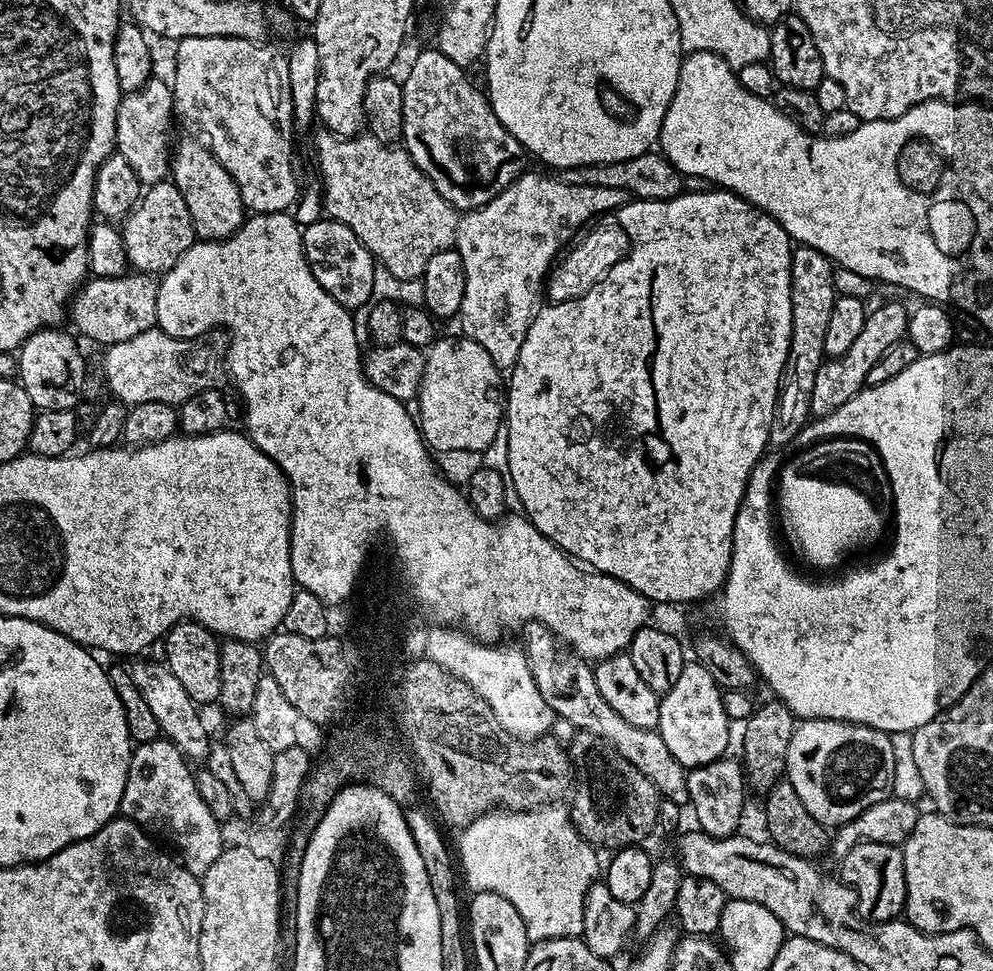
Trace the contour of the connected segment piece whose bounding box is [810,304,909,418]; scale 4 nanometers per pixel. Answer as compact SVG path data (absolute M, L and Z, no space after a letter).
M880 304L869 311L862 331L858 333L858 339L850 345L844 356L834 356L825 359L818 374L815 375L814 390L810 397L811 415L819 418L838 410L838 406L846 406L854 394L868 384L870 369L874 362L882 358L883 352L888 347L894 346L894 342L905 339L908 335L909 309L900 304Z

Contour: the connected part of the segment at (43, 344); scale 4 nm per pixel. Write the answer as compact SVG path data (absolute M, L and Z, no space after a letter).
M59 327L42 328L24 341L18 352L18 383L30 394L33 409L72 410L84 392L84 356L68 332Z

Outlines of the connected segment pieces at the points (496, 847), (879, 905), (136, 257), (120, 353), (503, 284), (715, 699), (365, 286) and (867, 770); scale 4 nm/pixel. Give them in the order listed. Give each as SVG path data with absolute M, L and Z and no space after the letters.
M563 803L541 804L538 808L527 810L486 812L463 829L459 836L458 864L462 869L463 883L465 880L473 893L502 894L502 898L506 898L506 902L511 902L514 910L522 914L529 941L580 936L583 933L586 894L597 883L602 872L602 862L600 866L600 860L596 857L597 849L580 836L569 809Z
M864 842L854 846L840 860L839 879L856 894L856 910L863 918L874 922L897 919L902 913L908 896L905 882L904 853L899 845Z
M171 182L150 184L141 191L140 201L134 205L132 213L122 221L122 235L129 265L137 273L149 274L169 272L174 266L174 262L178 262L178 258L182 258L182 254L186 254L186 250L190 250L190 246L197 243L198 240L194 222L190 218L190 210L186 210L186 202L178 190L178 186Z
M152 327L130 341L107 345L104 356L104 380L113 392L112 396L125 406L141 404L142 402L166 402L173 406L183 404L186 398L198 394L202 390L213 387L217 383L220 372L222 376L222 361L226 352L216 344L207 344L204 338L189 338L186 336L171 336Z
M525 171L502 194L480 208L465 211L457 222L454 247L462 254L466 270L466 294L458 323L464 327L463 335L478 342L501 370L516 365L526 330L538 311L536 299L542 296L560 243L575 237L595 212L612 214L626 202L626 194L620 189L570 185L552 176Z
M696 660L685 663L680 678L661 695L657 732L686 770L706 766L727 753L724 751L728 748L728 712L724 709L724 697L720 685Z
M329 218L303 225L302 231L306 262L310 266L310 274L318 278L318 286L322 286L330 298L334 298L346 309L365 307L371 298L374 270L378 264L370 250L359 241L357 234L341 221Z
M800 720L786 750L786 779L792 783L802 806L825 826L839 826L858 818L862 810L893 795L895 766L891 738L887 732L867 728L864 724L848 724L844 720Z

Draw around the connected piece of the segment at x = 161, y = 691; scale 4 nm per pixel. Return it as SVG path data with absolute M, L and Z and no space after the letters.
M147 658L133 659L127 669L134 678L142 698L146 698L146 706L150 706L154 718L158 718L161 733L171 740L189 761L207 761L210 747L208 728L200 717L201 709L192 701L190 694L186 694L182 682L178 682L177 676L174 675L174 670L170 670L167 664L159 660Z

